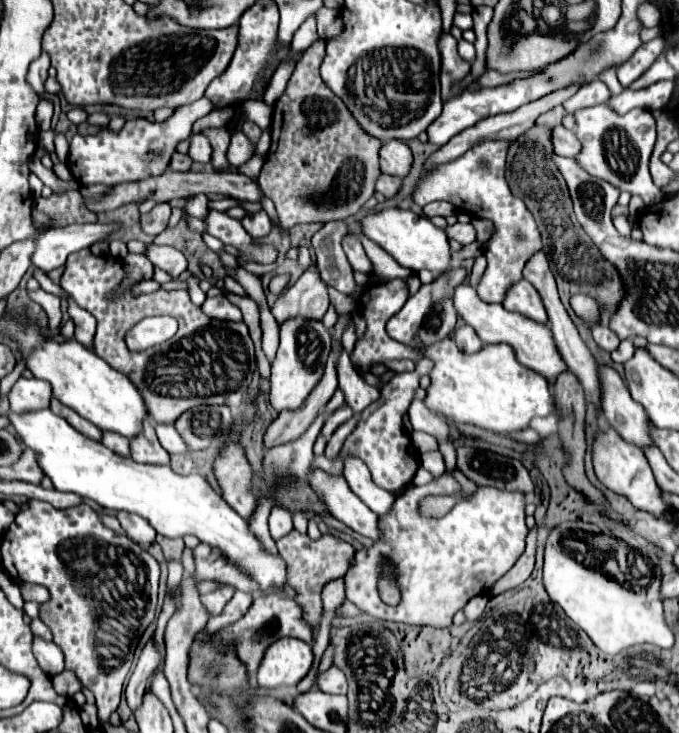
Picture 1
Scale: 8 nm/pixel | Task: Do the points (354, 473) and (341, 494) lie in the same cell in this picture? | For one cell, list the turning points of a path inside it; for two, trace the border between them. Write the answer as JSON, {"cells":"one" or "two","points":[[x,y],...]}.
{"cells":"two","points":[[343,477],[348,483],[350,490],[379,517]]}

